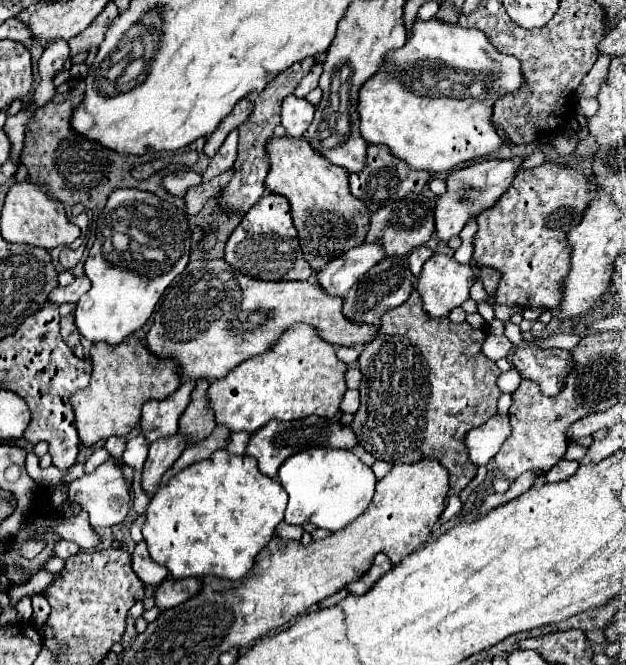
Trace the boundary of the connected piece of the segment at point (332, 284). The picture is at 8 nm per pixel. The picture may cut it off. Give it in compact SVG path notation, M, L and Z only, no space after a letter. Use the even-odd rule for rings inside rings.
M378 242L350 248L346 254L332 260L318 272L318 282L332 296L346 296L348 290L360 280L360 276L364 276L384 256L386 252Z

